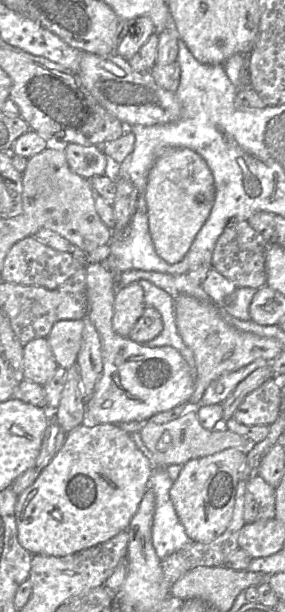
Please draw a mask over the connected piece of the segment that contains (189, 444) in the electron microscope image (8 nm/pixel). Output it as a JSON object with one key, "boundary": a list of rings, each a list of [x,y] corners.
{"boundary":[[[188,410],[177,419],[164,424],[154,424],[146,421],[139,433],[143,443],[154,458],[167,466],[171,464],[183,465],[191,459],[213,455],[228,448],[247,450],[251,445],[246,438],[222,425],[213,430],[203,428],[197,419],[195,410]]]}

